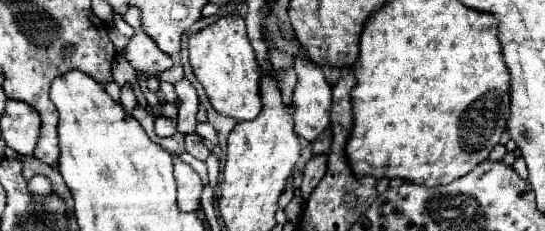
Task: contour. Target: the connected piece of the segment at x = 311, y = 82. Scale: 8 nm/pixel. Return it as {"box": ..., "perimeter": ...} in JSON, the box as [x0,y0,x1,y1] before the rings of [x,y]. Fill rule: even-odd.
{"box":[292,48,332,142],"perimeter":[[[304,48],[296,54],[296,72],[298,84],[292,98],[296,108],[294,132],[308,142],[314,142],[330,126],[332,86],[326,82],[322,70],[308,62]]]}

